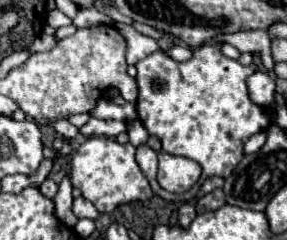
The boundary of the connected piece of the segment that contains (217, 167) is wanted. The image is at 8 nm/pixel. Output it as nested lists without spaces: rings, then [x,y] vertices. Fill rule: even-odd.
[[[211,43],[197,47],[193,57],[183,63],[173,61],[165,55],[165,51],[159,49],[141,59],[135,67],[139,85],[137,113],[149,135],[161,139],[165,153],[193,159],[203,169],[191,191],[175,195],[161,189],[157,183],[157,153],[149,145],[137,147],[137,161],[143,175],[147,177],[151,189],[167,201],[191,201],[207,177],[229,177],[235,165],[243,159],[243,145],[247,139],[271,125],[269,111],[249,99],[245,85],[247,77],[253,75],[259,67],[255,63],[241,65],[239,61],[225,57],[221,49]],[[151,81],[161,81],[161,87],[155,91]]]

